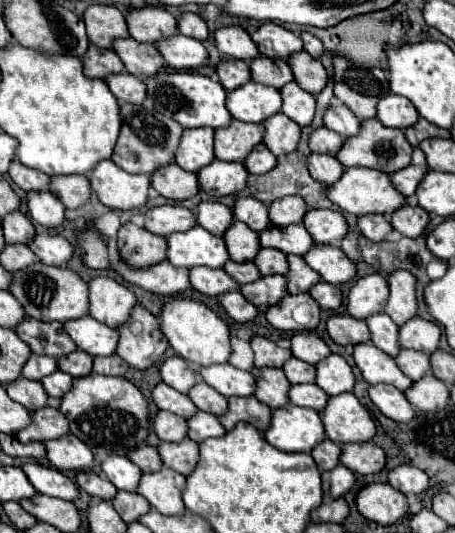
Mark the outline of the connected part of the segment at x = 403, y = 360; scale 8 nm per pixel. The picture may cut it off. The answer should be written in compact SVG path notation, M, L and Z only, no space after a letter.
M403 348L395 360L397 360L397 366L399 366L413 382L415 382L415 380L421 380L425 374L431 372L429 356L427 356L427 354L421 354L421 352L405 350L405 348Z

